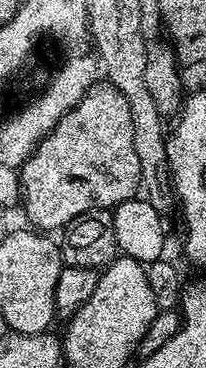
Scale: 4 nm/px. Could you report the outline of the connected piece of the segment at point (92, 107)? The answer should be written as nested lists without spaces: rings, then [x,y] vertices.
[[[106,79],[96,84],[82,95],[82,99],[50,131],[34,151],[30,159],[21,165],[20,196],[22,210],[33,221],[31,224],[40,231],[63,230],[78,215],[91,209],[112,209],[124,201],[137,196],[140,184],[140,164],[134,151],[134,127],[130,119],[130,107],[125,105],[122,91]]]

